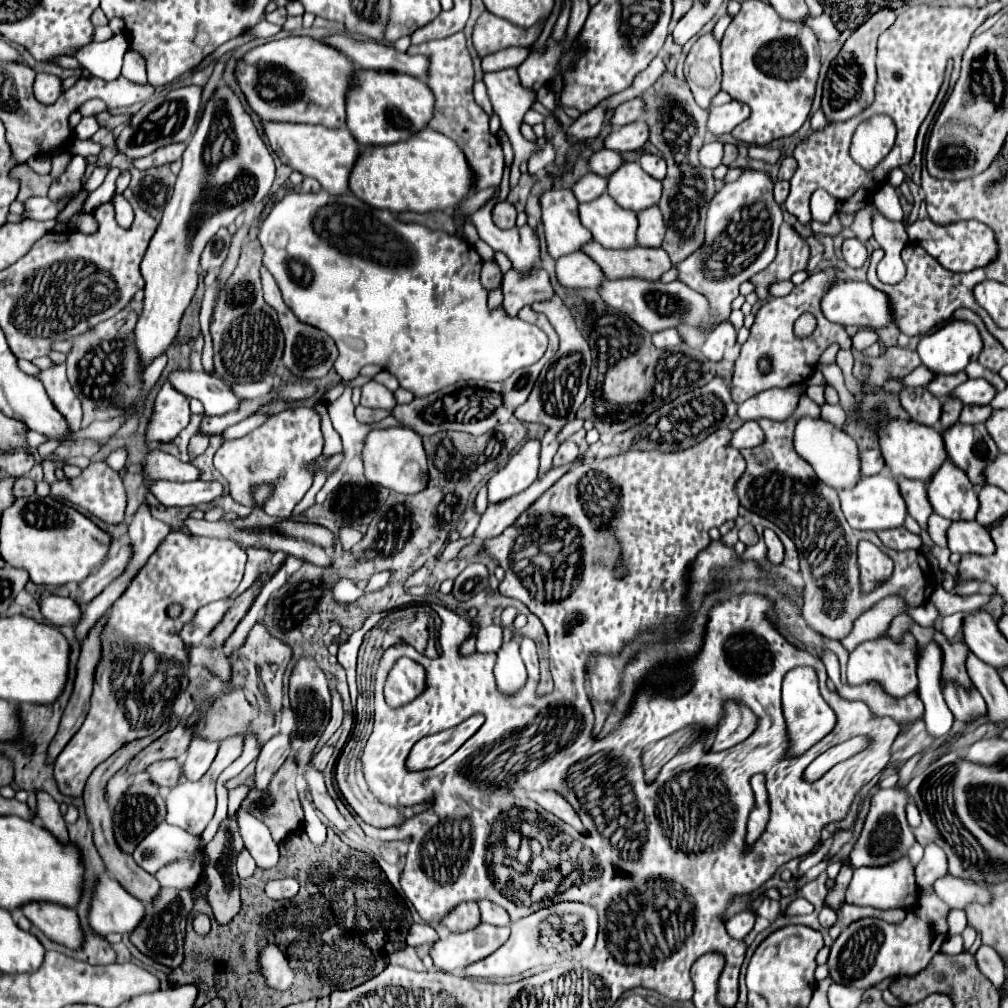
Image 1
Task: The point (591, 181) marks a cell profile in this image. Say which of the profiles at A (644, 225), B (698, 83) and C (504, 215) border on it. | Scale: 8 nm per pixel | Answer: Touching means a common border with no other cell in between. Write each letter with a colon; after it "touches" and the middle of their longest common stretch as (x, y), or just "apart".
A: apart
B: apart
C: apart

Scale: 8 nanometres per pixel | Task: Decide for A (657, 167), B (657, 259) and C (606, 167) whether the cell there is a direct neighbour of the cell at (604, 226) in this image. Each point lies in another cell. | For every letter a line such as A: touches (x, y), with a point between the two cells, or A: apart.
A: apart
B: touches (612, 248)
C: apart

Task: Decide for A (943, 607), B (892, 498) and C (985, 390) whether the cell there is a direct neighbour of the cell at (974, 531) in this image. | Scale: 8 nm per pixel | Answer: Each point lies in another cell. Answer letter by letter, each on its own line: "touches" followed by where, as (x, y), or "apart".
A: apart
B: apart
C: apart

